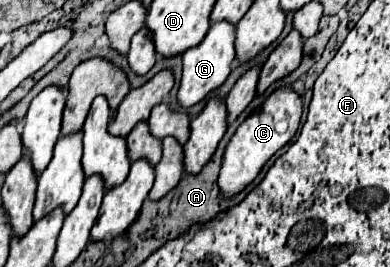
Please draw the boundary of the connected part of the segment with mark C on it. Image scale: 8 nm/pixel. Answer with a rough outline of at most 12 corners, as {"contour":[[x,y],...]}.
{"contour":[[274,91],[238,127],[218,177],[232,199],[296,135],[302,99]]}

